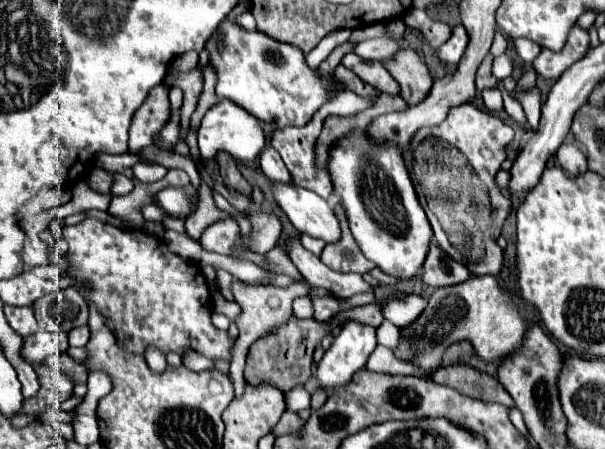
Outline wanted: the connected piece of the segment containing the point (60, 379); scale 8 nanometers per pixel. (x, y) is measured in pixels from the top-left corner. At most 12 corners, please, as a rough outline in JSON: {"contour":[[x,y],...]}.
{"contour":[[35,363],[41,389],[23,403],[21,413],[37,415],[43,407],[71,397],[65,373]]}

